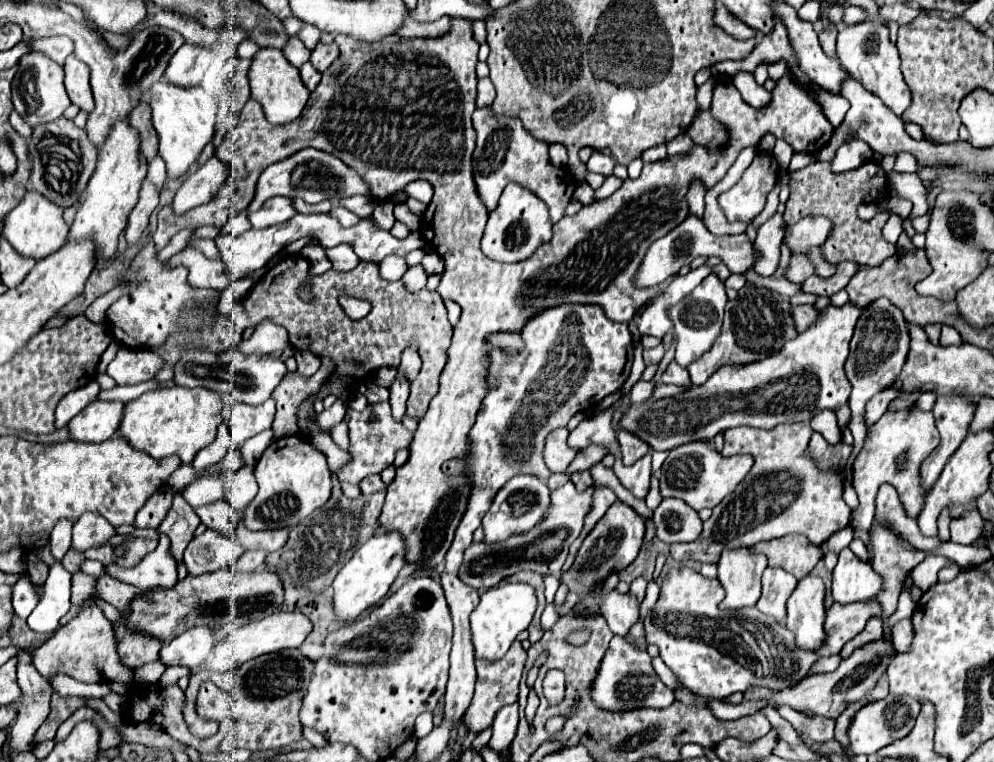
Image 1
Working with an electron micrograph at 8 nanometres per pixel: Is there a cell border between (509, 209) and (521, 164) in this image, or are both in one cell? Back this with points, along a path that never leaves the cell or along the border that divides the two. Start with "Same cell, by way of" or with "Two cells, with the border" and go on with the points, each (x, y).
Two cells, with the border (489, 212), (497, 210), (502, 192), (511, 183), (519, 184), (521, 189), (529, 190), (532, 194), (535, 194), (535, 197), (541, 200)

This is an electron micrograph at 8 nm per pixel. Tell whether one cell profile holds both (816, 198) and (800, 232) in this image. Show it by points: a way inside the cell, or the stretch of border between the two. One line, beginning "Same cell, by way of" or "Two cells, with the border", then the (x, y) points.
Two cells, with the border (787, 225), (794, 225), (801, 219), (811, 215), (829, 218), (833, 224), (832, 233), (828, 236), (827, 242), (821, 247)

